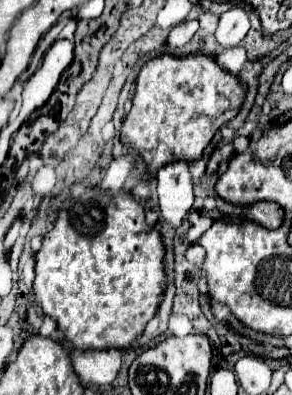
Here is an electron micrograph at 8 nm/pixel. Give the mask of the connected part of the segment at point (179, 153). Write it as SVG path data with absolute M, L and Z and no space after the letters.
M165 53L141 67L133 107L121 129L121 141L141 153L149 173L157 173L163 165L179 159L191 163L201 159L215 131L237 115L243 101L245 83L221 69L209 55L191 53L179 59Z

